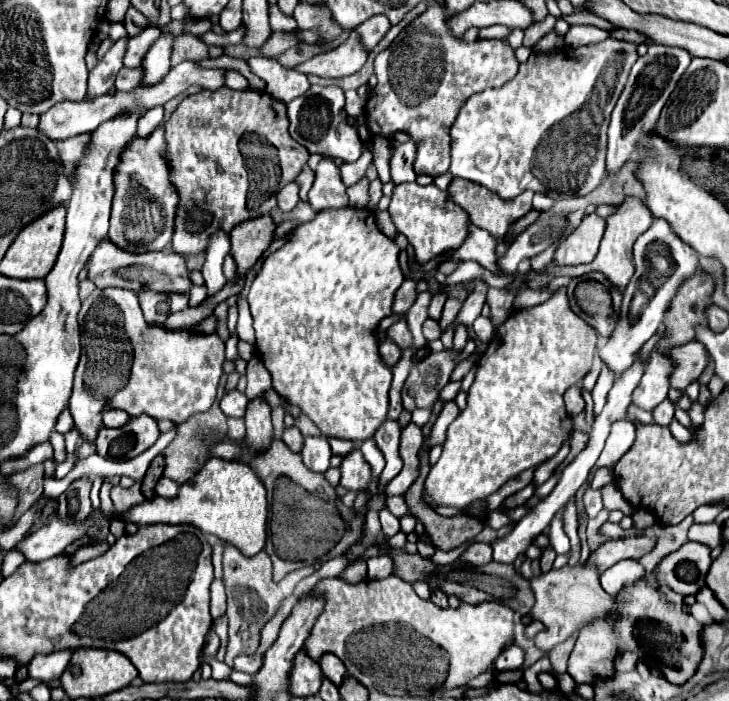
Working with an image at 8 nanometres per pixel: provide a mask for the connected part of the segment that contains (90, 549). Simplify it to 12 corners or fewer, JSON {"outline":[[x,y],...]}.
{"outline":[[106,544],[80,546],[72,554],[72,566],[98,558],[108,550]]}

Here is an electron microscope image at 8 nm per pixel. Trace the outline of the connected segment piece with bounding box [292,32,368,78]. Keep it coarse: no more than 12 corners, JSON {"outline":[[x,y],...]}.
{"outline":[[352,32],[292,70],[324,78],[358,72],[368,52]]}

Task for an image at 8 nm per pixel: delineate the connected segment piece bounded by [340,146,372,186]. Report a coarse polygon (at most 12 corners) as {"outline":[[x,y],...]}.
{"outline":[[362,146],[356,162],[340,166],[344,184],[352,186],[366,174],[372,152]]}

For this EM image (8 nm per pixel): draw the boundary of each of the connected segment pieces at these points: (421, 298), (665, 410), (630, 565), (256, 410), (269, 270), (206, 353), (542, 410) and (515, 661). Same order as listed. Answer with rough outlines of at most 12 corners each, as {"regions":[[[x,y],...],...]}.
{"regions":[[[418,292],[404,314],[412,348],[422,348],[422,322],[428,318],[430,292]],[[666,398],[652,410],[654,422],[668,426],[674,416],[674,404]],[[620,560],[600,574],[600,584],[616,596],[624,584],[646,572],[638,560]],[[254,398],[246,408],[246,444],[264,450],[272,440],[270,404]],[[320,210],[248,292],[272,388],[328,438],[388,418],[404,280],[372,210]],[[94,290],[78,314],[70,412],[176,424],[222,376],[216,334],[146,324],[138,292]],[[564,286],[514,310],[426,476],[484,500],[552,458],[596,330]],[[506,644],[498,654],[494,668],[516,670],[524,654],[516,644]]]}

